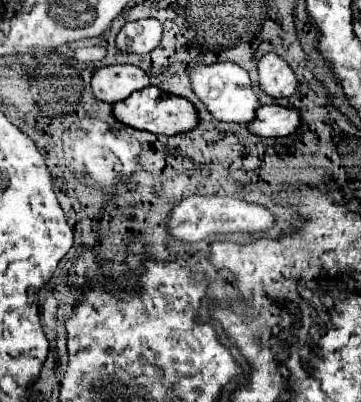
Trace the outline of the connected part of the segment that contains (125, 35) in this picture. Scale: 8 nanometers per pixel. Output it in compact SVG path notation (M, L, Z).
M142 18L136 22L124 24L118 32L116 44L120 50L128 50L134 54L148 54L162 40L162 24L156 18Z

